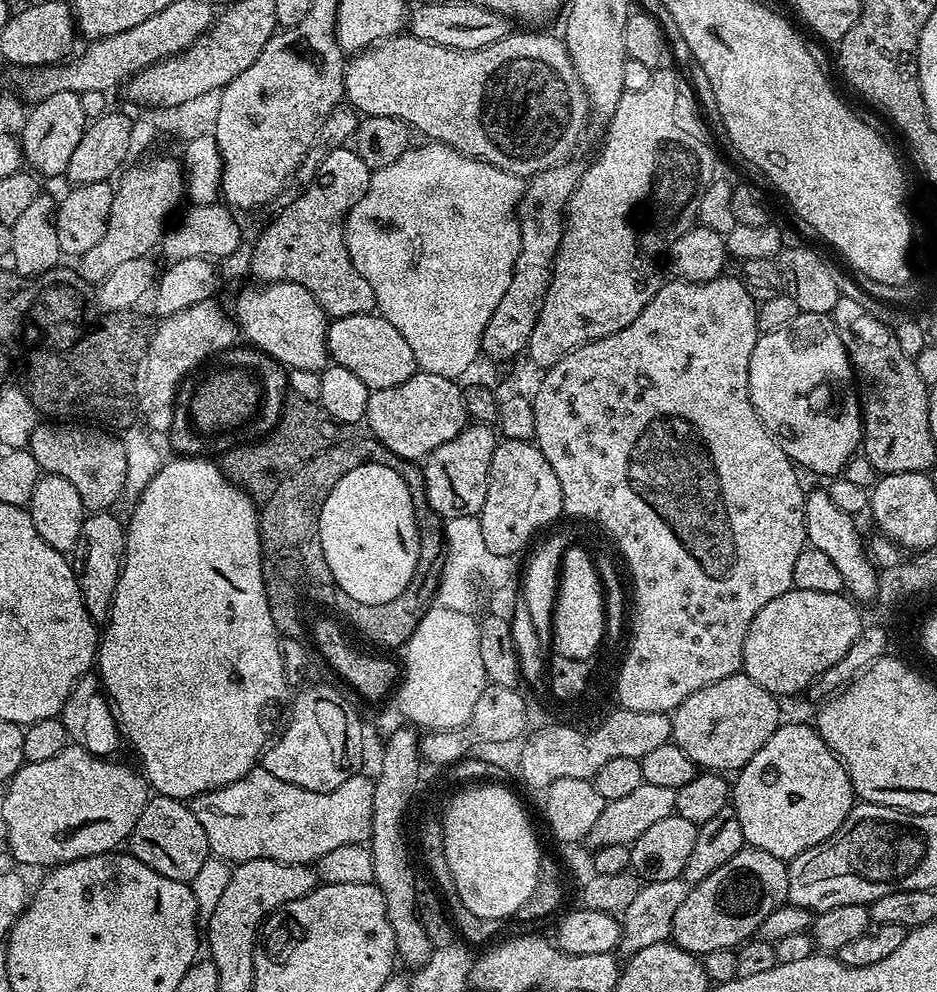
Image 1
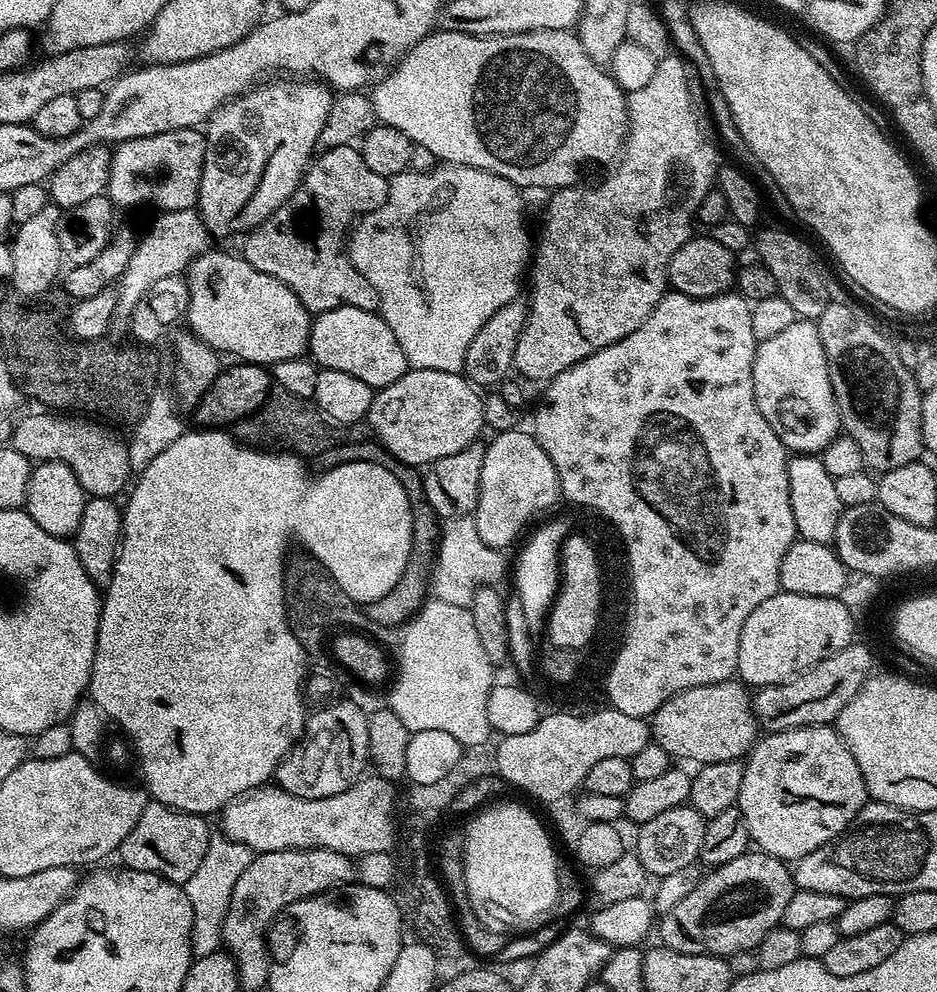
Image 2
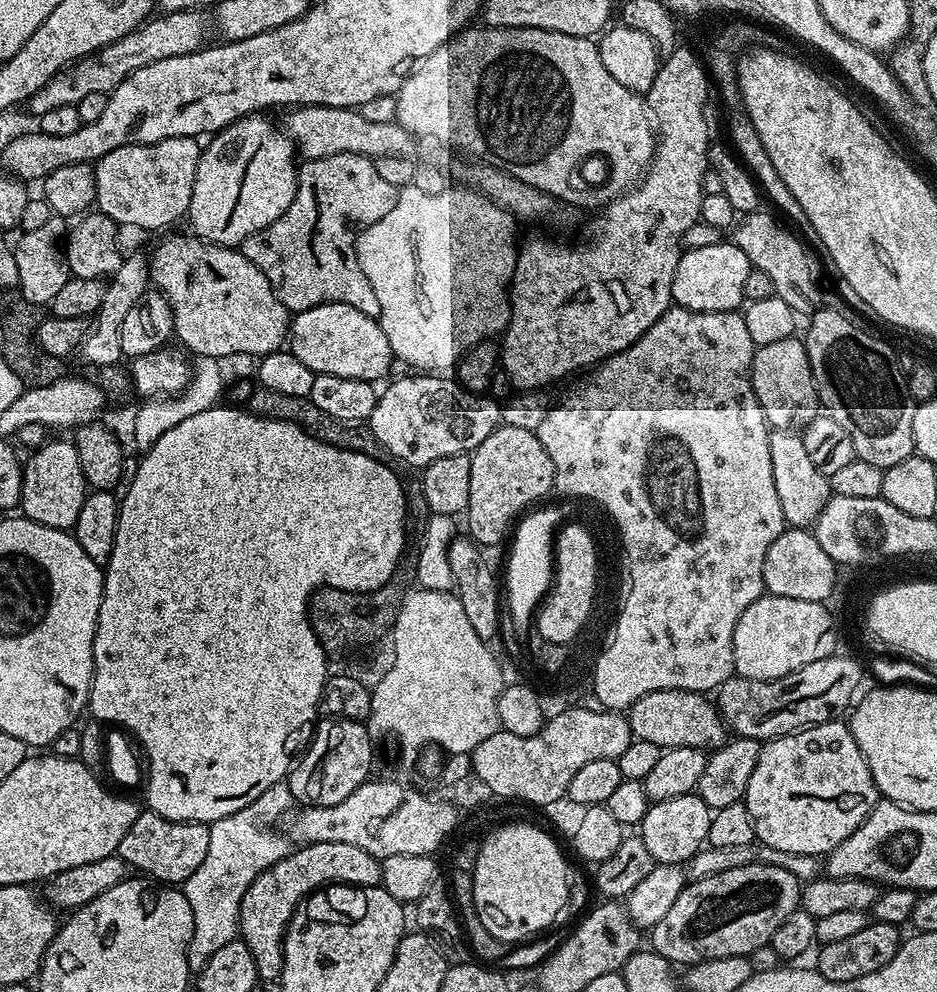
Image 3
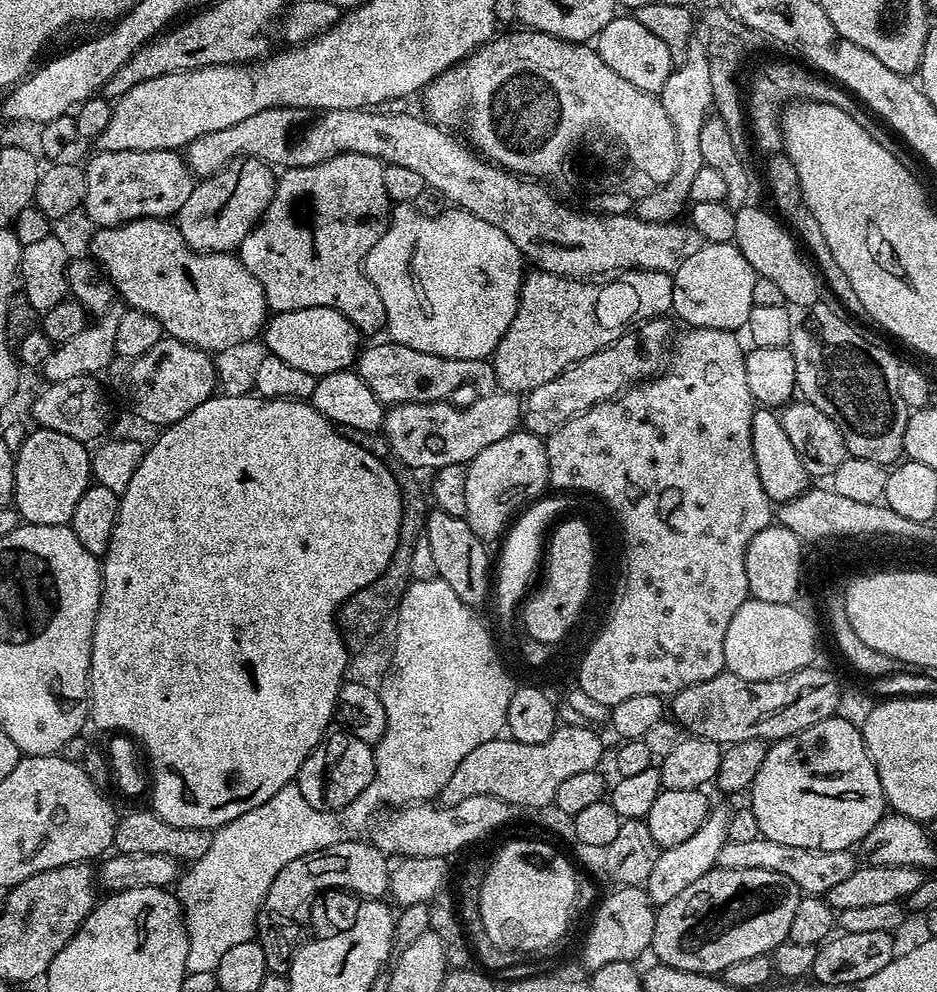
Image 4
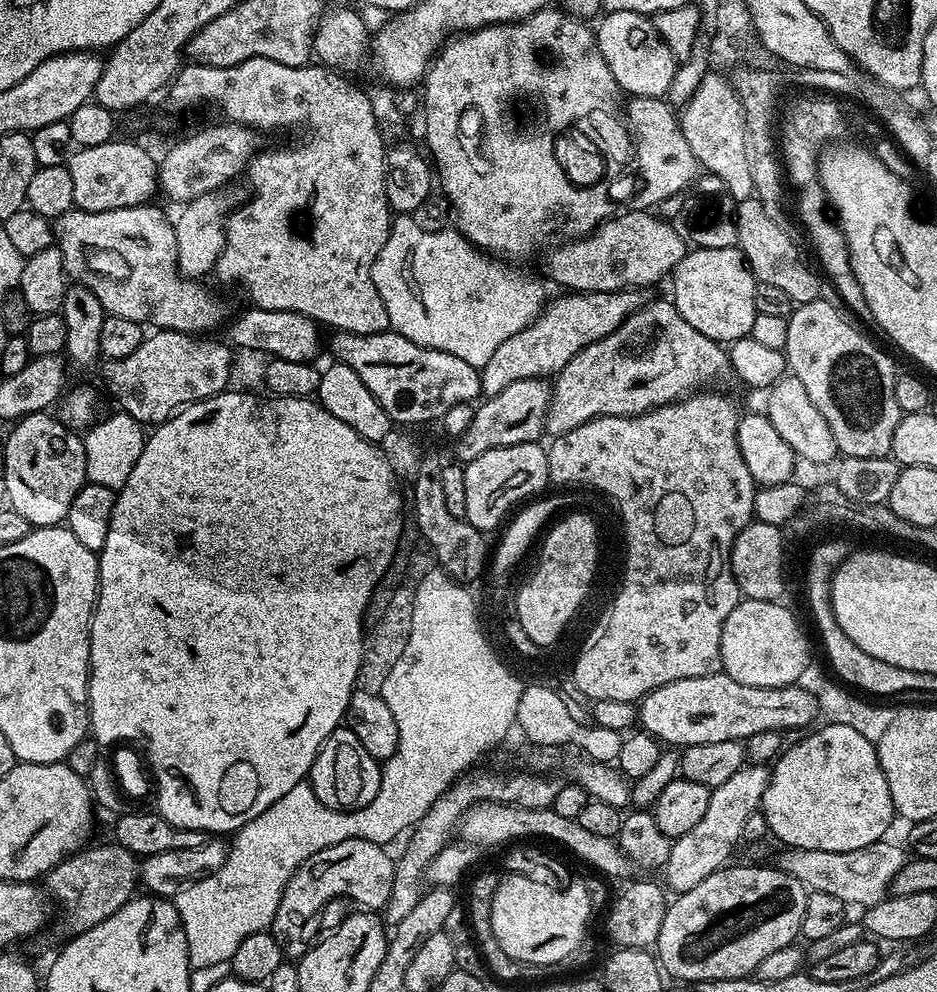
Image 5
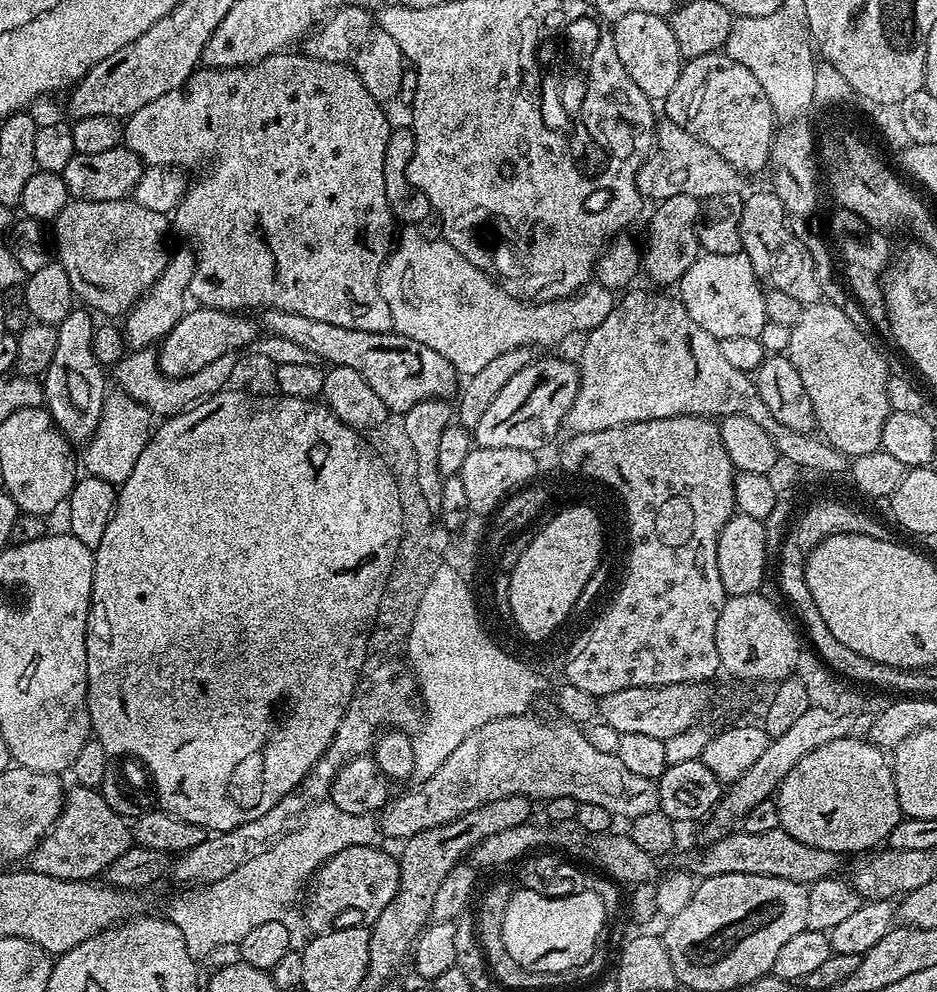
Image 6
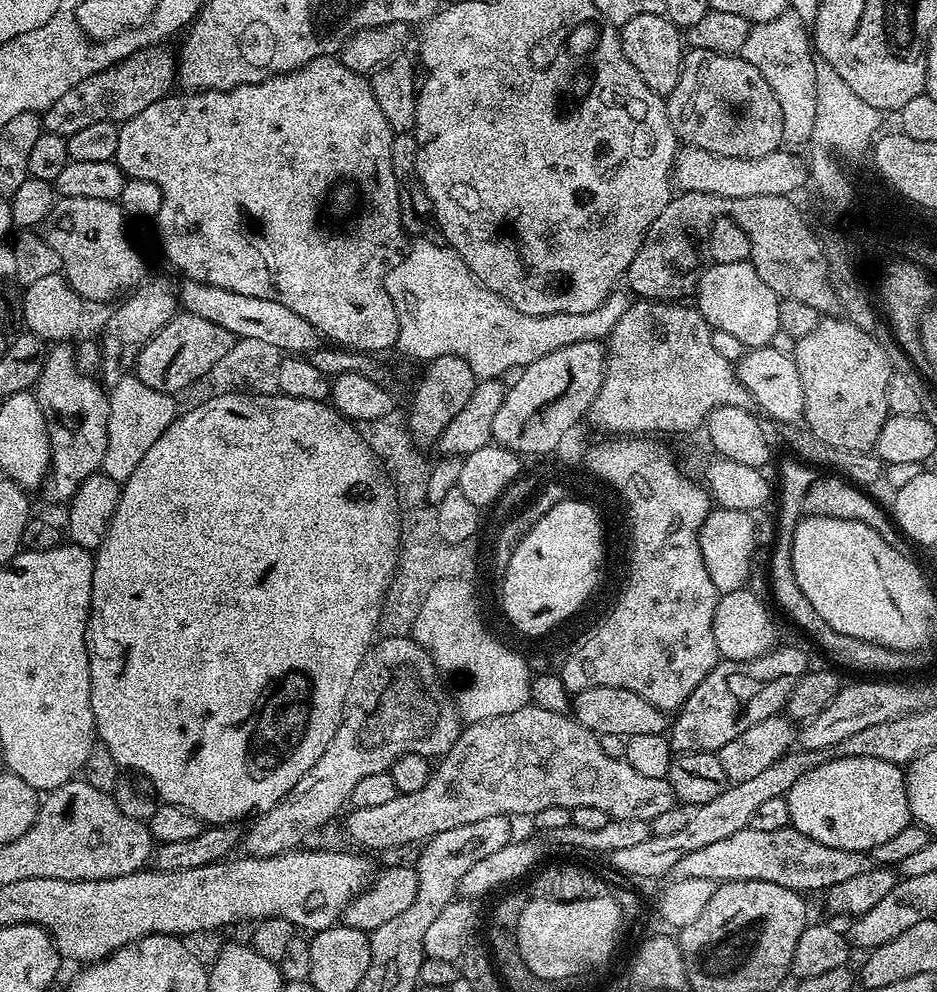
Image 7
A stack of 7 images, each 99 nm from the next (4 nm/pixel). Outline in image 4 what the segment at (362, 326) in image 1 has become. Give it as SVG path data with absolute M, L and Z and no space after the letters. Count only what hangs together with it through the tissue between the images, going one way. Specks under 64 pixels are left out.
M306 306L306 310L286 310L269 315L262 333L262 343L269 353L282 358L289 366L304 370L317 378L326 374L334 374L343 368L351 369L356 363L357 355L362 347L362 333L338 310L330 306Z

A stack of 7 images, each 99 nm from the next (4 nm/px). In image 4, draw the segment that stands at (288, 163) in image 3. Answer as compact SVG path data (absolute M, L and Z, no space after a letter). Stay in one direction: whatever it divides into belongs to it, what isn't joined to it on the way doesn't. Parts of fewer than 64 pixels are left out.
M246 156L230 161L227 167L218 169L213 176L203 177L193 183L190 198L182 205L182 210L176 213L174 223L180 229L182 238L191 246L193 252L226 252L231 253L239 249L246 238L246 234L260 221L272 195L276 189L277 177L272 176L273 169L263 160L255 160L253 156Z

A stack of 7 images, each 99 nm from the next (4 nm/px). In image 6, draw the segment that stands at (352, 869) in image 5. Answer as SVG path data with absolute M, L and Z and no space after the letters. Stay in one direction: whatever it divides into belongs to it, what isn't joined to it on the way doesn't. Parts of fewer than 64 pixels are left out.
M363 844L362 846L350 846L346 850L338 850L338 854L334 854L325 864L320 865L314 873L314 879L311 881L310 889L312 888L312 893L308 896L308 920L310 923L316 927L316 930L324 930L329 927L333 922L331 920L336 920L339 918L343 912L361 912L362 915L368 916L367 918L374 918L378 914L382 914L382 910L386 910L386 906L390 906L390 902L394 902L394 896L398 894L398 886L400 885L400 861L395 855L392 856L388 852L383 852L380 846L373 846L370 844Z

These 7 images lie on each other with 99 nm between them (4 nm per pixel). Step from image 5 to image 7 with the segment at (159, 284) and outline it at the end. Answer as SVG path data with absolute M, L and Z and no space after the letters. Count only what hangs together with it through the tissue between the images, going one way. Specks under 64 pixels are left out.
M65 196L57 199L56 205L44 219L44 240L50 242L58 258L62 258L62 275L68 279L81 300L115 301L121 294L141 283L144 256L128 237L128 223L129 217L115 200Z

